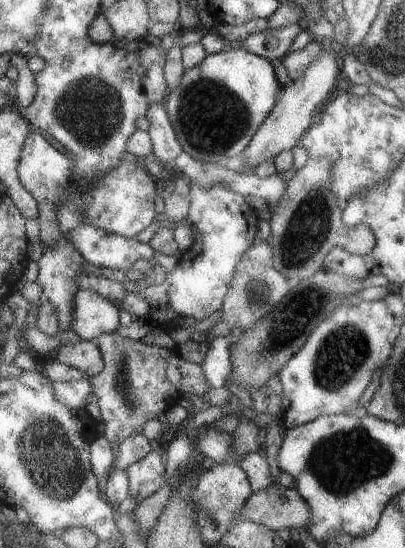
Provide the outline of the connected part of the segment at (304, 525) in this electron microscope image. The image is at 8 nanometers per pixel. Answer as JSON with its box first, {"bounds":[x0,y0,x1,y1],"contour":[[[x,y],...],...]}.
{"bounds":[238,482,312,531],"contour":[[[279,482],[254,492],[238,520],[247,519],[275,531],[285,527],[308,530],[312,523],[312,508],[296,488],[284,487]]]}

